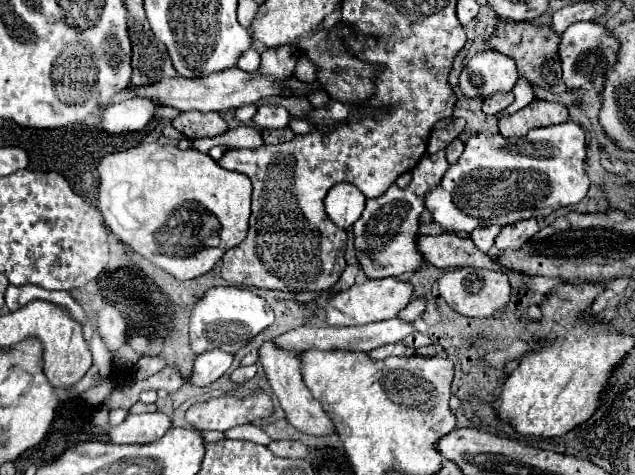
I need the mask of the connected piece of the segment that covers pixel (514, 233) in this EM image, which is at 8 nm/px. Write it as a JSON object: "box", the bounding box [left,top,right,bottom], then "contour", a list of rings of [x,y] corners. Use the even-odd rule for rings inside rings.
{"box":[496,217,540,249],"contour":[[[534,217],[516,221],[500,229],[496,237],[496,247],[498,249],[520,249],[536,231],[540,231],[540,225]]]}

